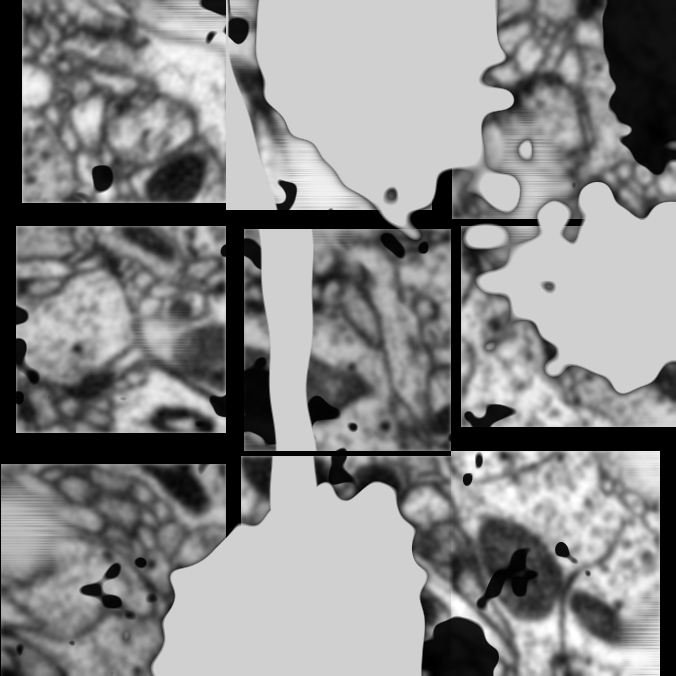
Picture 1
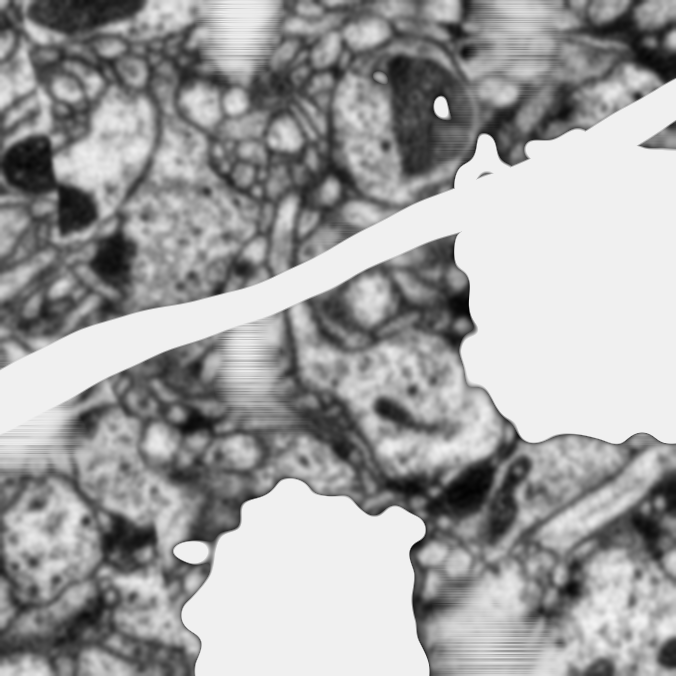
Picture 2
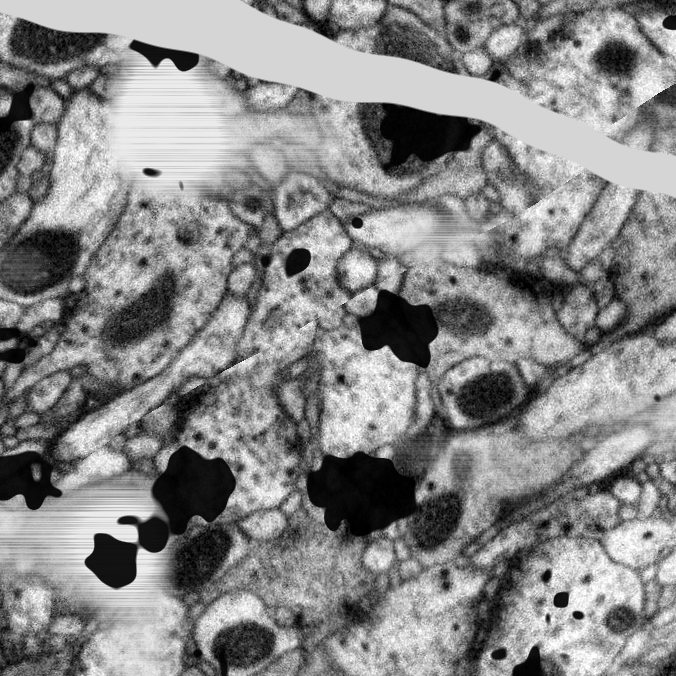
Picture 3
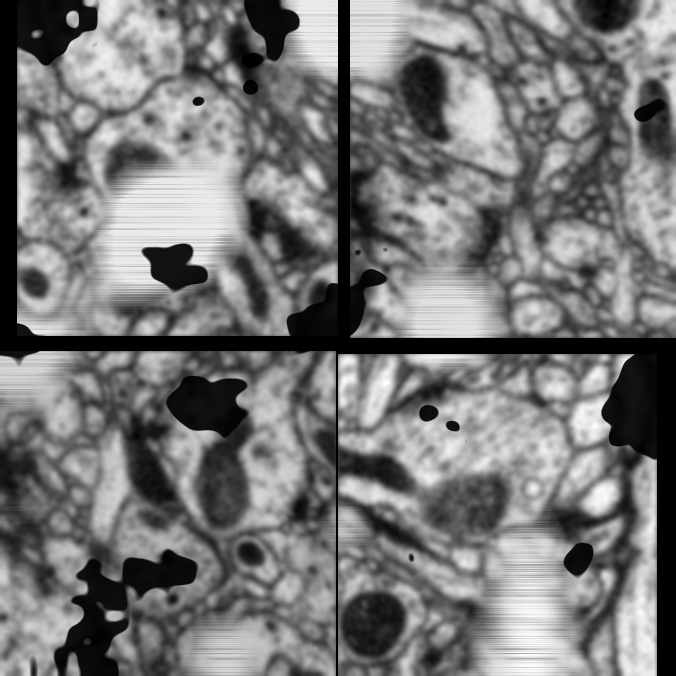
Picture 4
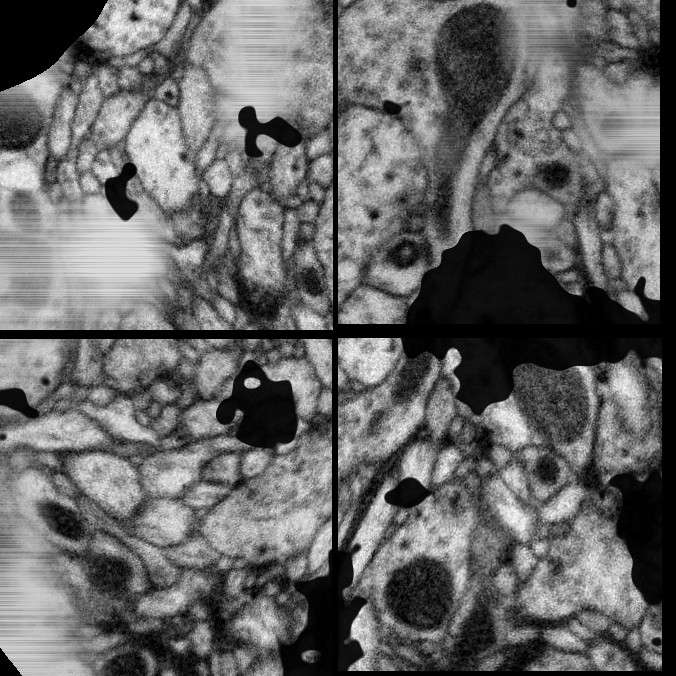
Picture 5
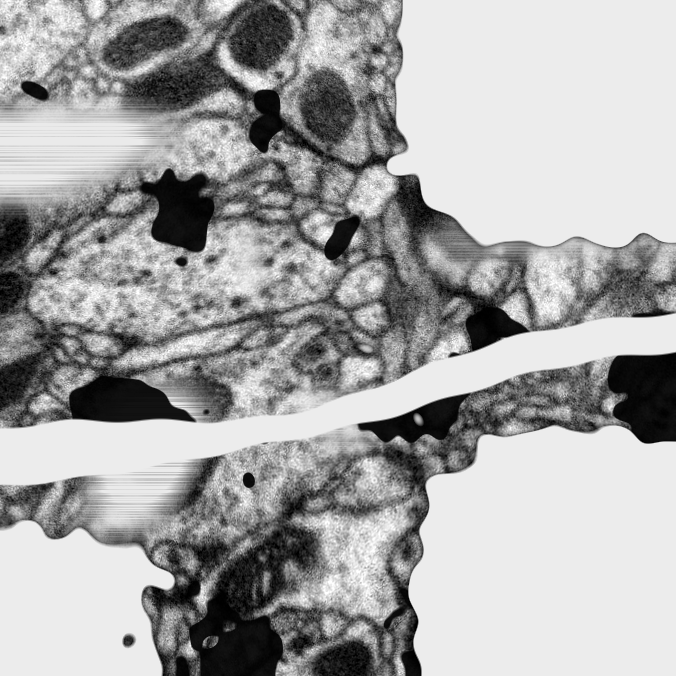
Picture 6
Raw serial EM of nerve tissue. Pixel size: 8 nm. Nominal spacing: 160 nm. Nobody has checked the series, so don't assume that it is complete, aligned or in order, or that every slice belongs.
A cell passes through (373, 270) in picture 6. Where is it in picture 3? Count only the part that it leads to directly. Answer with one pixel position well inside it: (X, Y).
(297, 197)

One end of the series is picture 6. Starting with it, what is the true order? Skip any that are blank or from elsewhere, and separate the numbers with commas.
6, 3, 2, 4, 5, 1

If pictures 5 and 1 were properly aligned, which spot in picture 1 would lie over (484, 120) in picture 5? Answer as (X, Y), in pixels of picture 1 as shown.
(471, 526)

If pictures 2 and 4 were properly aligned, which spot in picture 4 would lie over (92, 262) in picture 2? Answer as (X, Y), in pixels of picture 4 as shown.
(375, 123)

